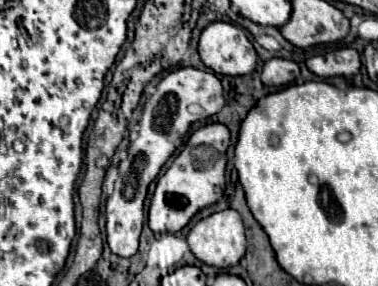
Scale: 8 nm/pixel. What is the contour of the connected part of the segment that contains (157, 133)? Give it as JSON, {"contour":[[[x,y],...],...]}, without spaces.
{"contour":[[[181,67],[177,71],[167,73],[157,91],[143,107],[143,115],[139,121],[139,135],[129,145],[129,155],[119,165],[119,179],[115,181],[115,191],[107,199],[107,243],[111,251],[119,257],[131,257],[137,253],[139,235],[143,225],[143,203],[147,195],[149,183],[157,177],[165,161],[175,153],[175,149],[183,143],[189,125],[199,119],[207,119],[215,115],[225,105],[223,85],[211,71],[201,71],[195,67]]]}

